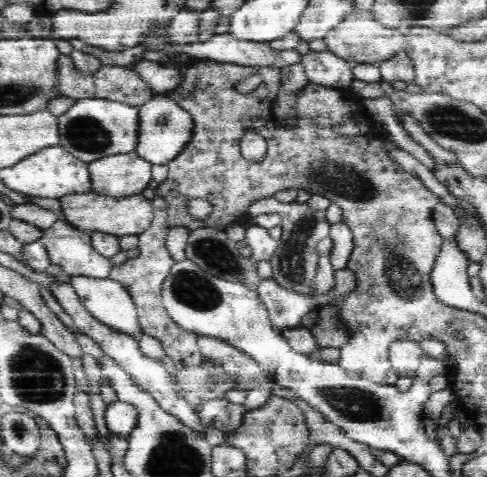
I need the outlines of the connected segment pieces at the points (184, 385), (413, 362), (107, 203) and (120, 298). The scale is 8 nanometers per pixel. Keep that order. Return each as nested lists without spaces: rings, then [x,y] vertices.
[[[205,356],[200,366],[180,370],[175,375],[184,399],[194,411],[207,399],[224,399],[225,392],[234,389],[237,382],[217,362]]]
[[[415,340],[391,342],[387,361],[401,377],[412,376],[417,371],[419,360],[425,352]]]
[[[89,191],[80,194],[68,194],[59,198],[64,217],[67,223],[87,232],[101,232],[116,235],[117,237],[143,233],[148,229],[155,218],[154,208],[150,199],[140,193],[127,197],[114,198]]]
[[[72,276],[70,277],[69,284],[76,290],[77,296],[81,300],[82,305],[84,305],[84,308],[86,308],[94,318],[108,325],[114,331],[133,336],[137,340],[140,352],[142,352],[144,356],[162,360],[162,358],[167,355],[160,340],[144,333],[140,328],[140,323],[137,319],[136,303],[134,303],[131,295],[120,282],[111,280],[109,277],[89,278],[84,276]]]

